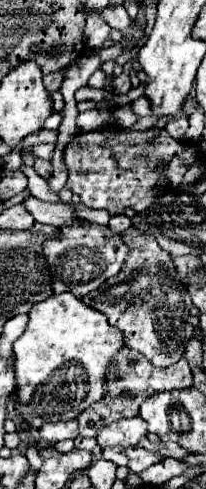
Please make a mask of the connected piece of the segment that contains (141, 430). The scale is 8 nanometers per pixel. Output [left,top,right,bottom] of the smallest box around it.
[98,417,146,447]

